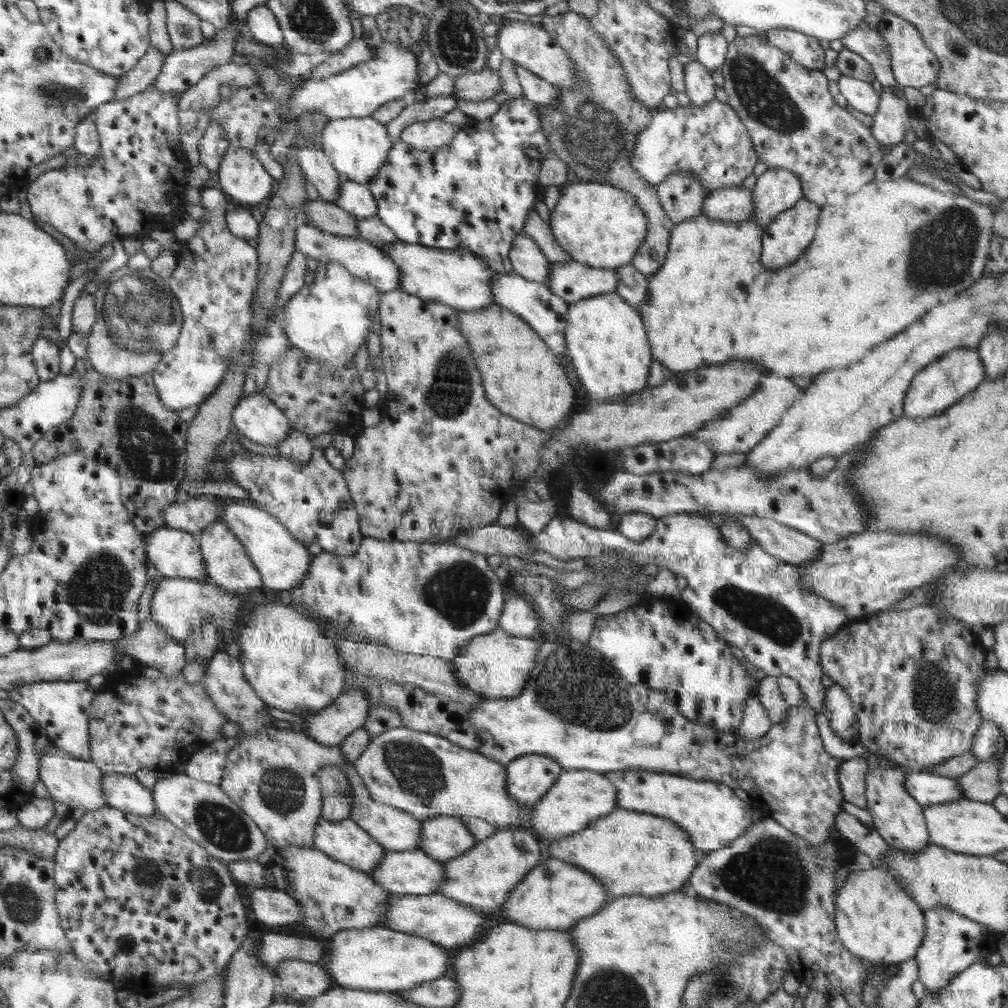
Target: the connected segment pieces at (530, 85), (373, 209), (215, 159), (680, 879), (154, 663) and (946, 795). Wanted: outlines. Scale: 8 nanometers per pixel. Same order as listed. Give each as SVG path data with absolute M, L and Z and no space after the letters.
M518 63L513 65L525 99L530 100L536 106L558 106L558 102L560 102L558 86L550 84Z
M344 177L341 178L339 195L335 203L358 220L374 217L378 210L376 198L369 189L369 185Z
M216 121L211 122L198 145L199 164L206 166L210 172L216 172L228 149L229 140L223 133L221 124Z
M618 807L605 817L597 818L580 833L572 833L554 842L548 852L552 858L588 870L602 883L602 886L605 886L606 894L611 901L618 897L632 895L656 897L678 891L678 888L686 882L686 878L692 876L692 870L697 868L694 849L693 843L689 841L689 834L669 818Z
M150 617L137 633L117 641L117 650L132 656L138 665L156 667L169 677L180 673L187 663L183 643L168 636Z
M927 770L913 772L904 779L906 792L923 807L951 800L966 799L957 780Z

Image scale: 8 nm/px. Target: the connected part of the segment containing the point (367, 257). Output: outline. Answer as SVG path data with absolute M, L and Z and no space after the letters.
M300 224L296 229L295 238L295 249L308 258L314 258L318 263L327 262L327 260L337 262L344 266L350 274L361 278L364 282L369 282L372 286L376 286L382 293L398 289L399 270L397 263L388 254L385 254L384 250L364 239L325 233L310 224Z

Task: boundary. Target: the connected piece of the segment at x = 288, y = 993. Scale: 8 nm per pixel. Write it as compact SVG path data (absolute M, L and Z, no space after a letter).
M288 960L275 973L282 982L280 993L295 1002L321 997L331 989L332 978L322 964Z

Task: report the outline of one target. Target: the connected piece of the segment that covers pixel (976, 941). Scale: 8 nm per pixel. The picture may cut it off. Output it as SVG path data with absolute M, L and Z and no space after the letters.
M934 907L924 910L925 936L916 952L914 960L919 969L918 980L926 988L926 993L936 996L946 988L953 976L968 968L974 962L986 963L993 935L983 924L966 919L952 909Z

